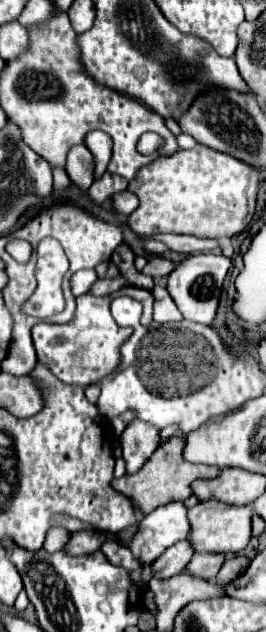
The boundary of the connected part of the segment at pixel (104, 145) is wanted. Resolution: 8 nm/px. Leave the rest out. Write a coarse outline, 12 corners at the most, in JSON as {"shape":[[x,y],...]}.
{"shape":[[102,130],[86,134],[84,144],[94,154],[96,178],[112,156],[112,138]]}

